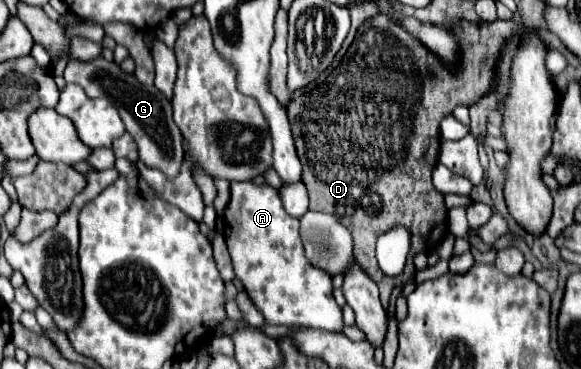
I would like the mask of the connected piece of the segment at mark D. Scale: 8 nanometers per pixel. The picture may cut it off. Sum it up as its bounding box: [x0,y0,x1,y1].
[288,16,516,310]

